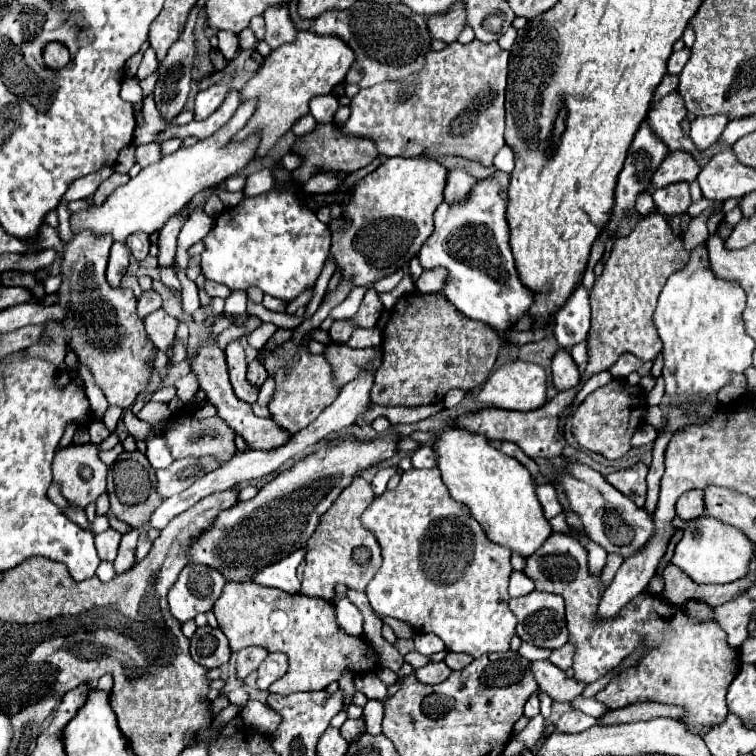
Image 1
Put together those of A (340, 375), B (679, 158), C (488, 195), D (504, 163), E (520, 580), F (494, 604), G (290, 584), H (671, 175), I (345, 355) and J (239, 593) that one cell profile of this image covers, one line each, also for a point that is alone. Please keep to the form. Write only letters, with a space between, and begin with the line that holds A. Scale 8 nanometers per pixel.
A I
B H
C
D
E
F
G
J

